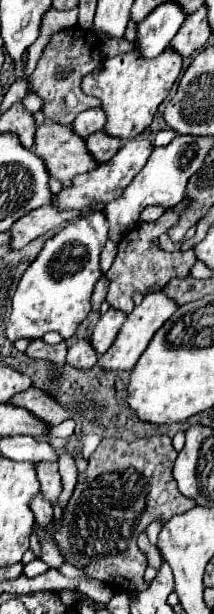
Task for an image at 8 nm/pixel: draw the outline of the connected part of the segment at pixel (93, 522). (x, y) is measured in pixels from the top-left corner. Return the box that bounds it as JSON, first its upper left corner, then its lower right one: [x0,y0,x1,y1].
[45,436,195,590]

